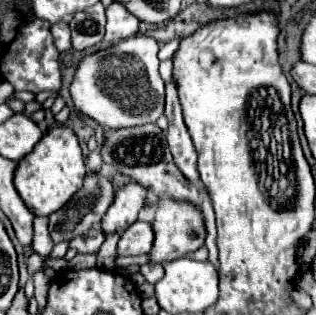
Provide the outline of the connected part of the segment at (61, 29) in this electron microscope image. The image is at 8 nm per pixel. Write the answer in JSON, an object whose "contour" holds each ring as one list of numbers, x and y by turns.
{"contour":[[54,24,52,26,52,36,54,36,54,44,56,44,56,48,62,52,62,54,66,54,66,52,70,52,70,48,72,48,72,40,70,40,70,28,68,28,68,24]]}

